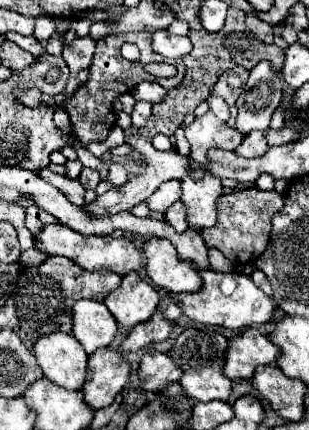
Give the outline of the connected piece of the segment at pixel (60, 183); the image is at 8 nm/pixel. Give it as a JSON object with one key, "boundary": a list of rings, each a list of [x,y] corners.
{"boundary":[[[48,167],[38,171],[38,177],[48,181],[48,183],[52,183],[56,189],[60,189],[74,205],[84,205],[84,191],[86,189],[78,181],[72,181],[72,179],[64,177],[64,175],[58,175],[58,173],[50,171]]]}

